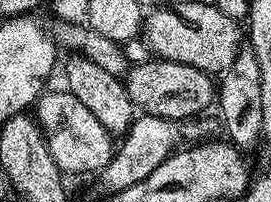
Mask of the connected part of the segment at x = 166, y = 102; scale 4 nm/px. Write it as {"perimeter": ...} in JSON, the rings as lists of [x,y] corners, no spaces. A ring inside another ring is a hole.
{"perimeter":[[[150,60],[140,66],[132,65],[125,75],[127,95],[136,111],[153,117],[172,119],[194,119],[212,109],[217,98],[217,82],[212,75],[201,72],[197,68],[189,68],[189,64],[177,64],[162,60]]]}

